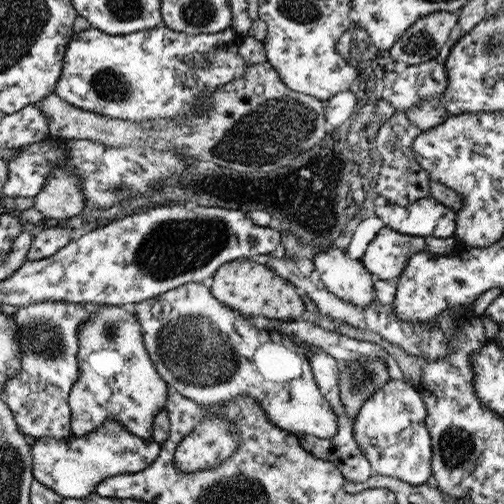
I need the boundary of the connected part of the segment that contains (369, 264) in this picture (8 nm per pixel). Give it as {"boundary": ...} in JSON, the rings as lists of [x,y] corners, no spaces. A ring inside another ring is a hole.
{"boundary":[[[383,227],[378,230],[375,238],[368,244],[362,264],[375,280],[392,280],[400,278],[400,273],[406,268],[406,261],[417,252],[434,252],[441,255],[456,255],[460,252],[460,242],[453,236],[448,238],[436,238],[434,236],[410,236],[396,232],[394,229]]]}

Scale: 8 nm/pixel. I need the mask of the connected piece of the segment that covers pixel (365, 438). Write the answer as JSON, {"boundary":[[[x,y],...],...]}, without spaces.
{"boundary":[[[390,379],[362,404],[353,421],[353,433],[359,449],[374,474],[398,477],[412,486],[428,483],[433,476],[433,450],[425,418],[426,406],[418,386],[403,379]]]}

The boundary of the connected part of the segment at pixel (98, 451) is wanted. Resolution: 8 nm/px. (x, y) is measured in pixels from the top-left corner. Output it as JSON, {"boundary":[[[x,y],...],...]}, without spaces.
{"boundary":[[[102,421],[102,424],[84,436],[58,440],[38,437],[31,444],[33,478],[57,492],[62,498],[80,499],[95,492],[105,478],[120,474],[134,474],[154,462],[160,444],[152,438],[134,436],[120,421]]]}

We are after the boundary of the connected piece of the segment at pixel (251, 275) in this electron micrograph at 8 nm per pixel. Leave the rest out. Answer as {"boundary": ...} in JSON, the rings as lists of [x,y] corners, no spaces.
{"boundary":[[[249,259],[244,262],[231,260],[218,268],[212,277],[212,283],[209,289],[212,297],[242,316],[264,317],[276,321],[286,321],[288,318],[299,320],[306,311],[298,290],[290,281],[268,269],[266,264]]]}

